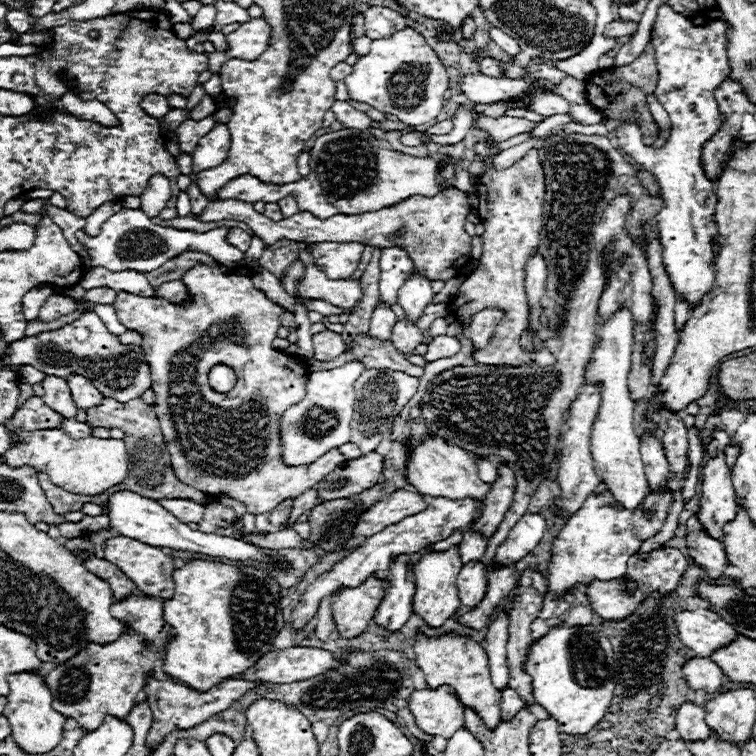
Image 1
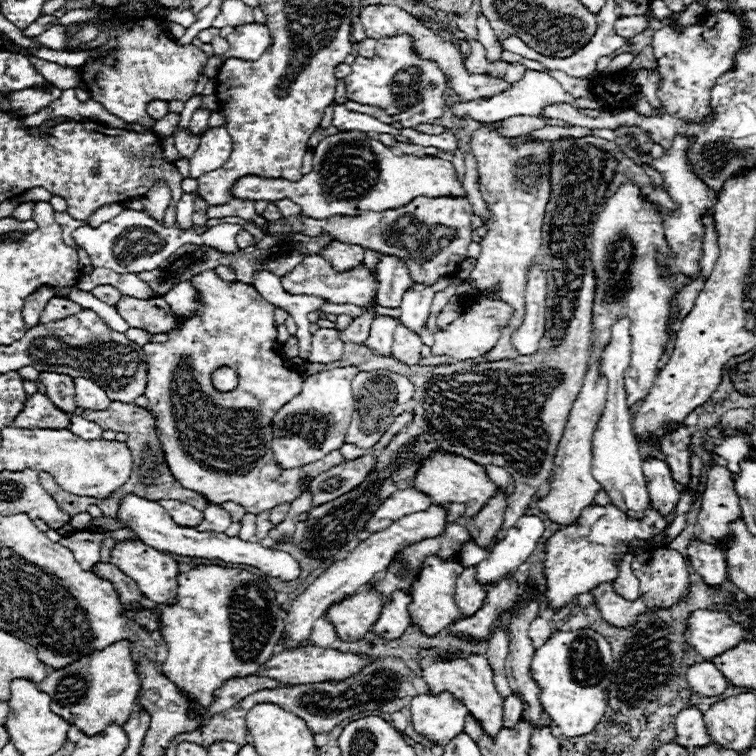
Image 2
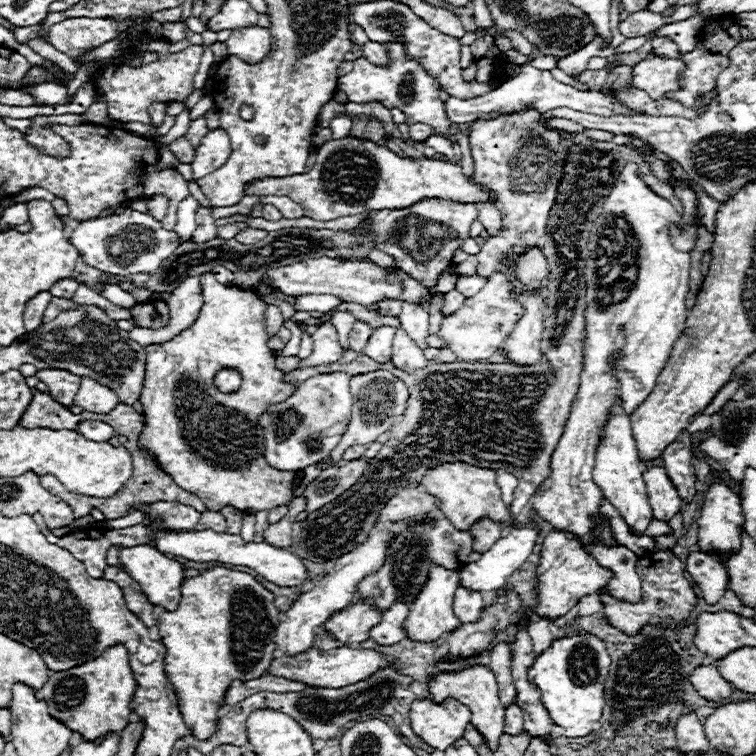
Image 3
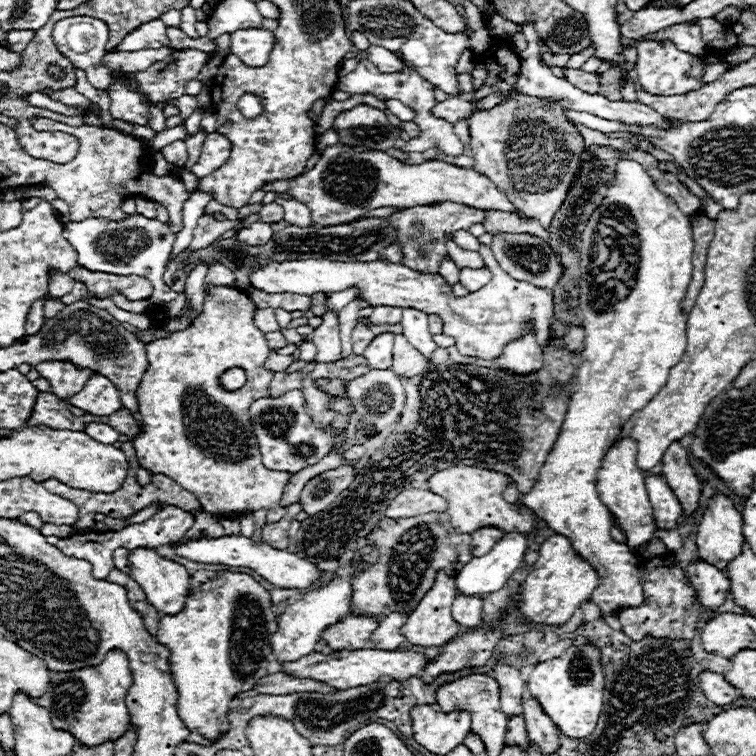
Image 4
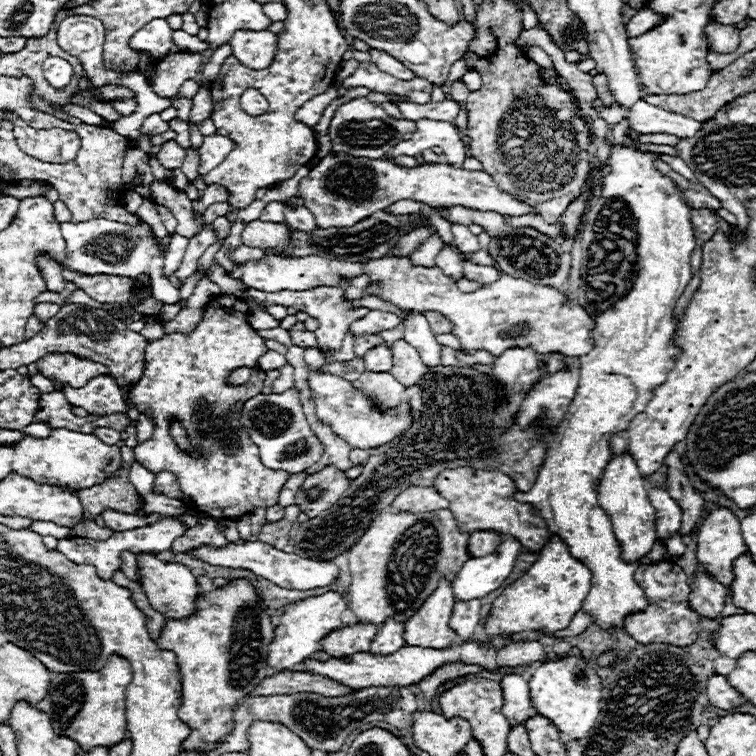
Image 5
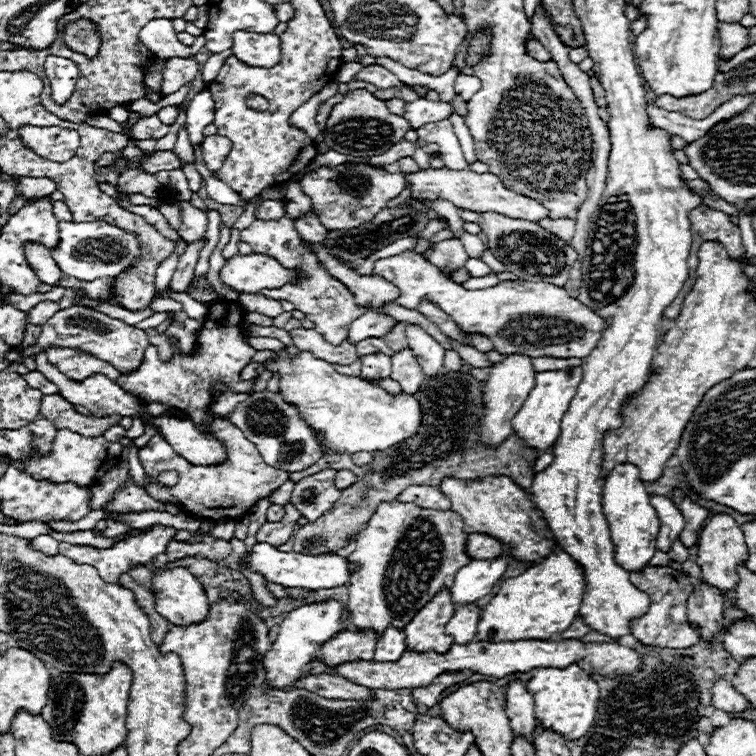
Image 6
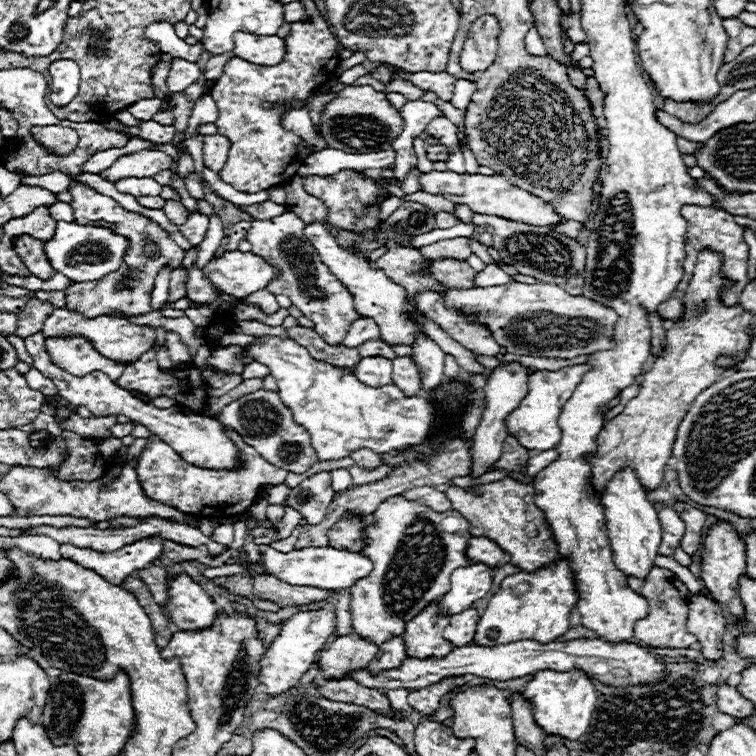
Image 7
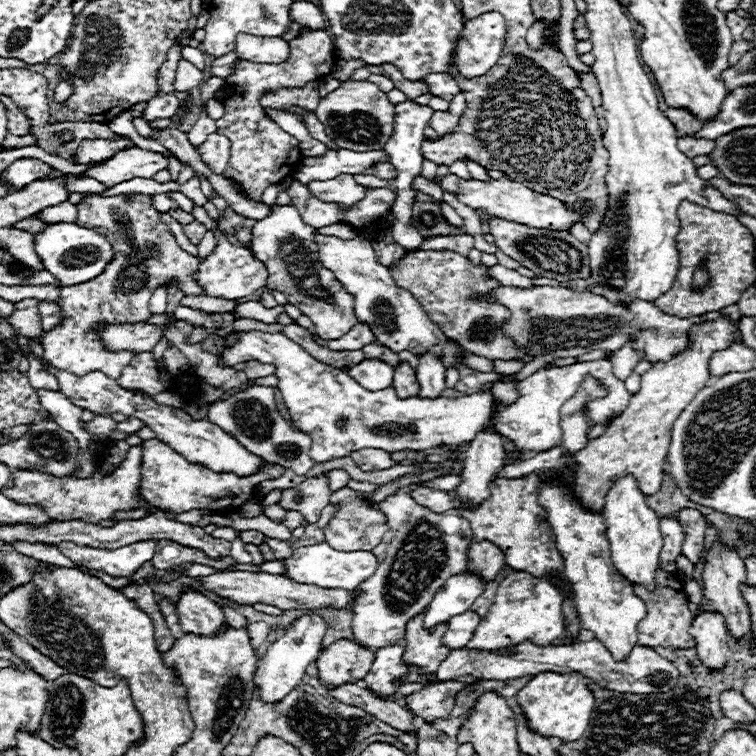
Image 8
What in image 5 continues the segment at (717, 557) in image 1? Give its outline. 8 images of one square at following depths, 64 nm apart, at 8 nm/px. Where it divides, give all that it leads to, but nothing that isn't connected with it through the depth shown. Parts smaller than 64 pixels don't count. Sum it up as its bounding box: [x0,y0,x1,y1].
[690,570,728,618]

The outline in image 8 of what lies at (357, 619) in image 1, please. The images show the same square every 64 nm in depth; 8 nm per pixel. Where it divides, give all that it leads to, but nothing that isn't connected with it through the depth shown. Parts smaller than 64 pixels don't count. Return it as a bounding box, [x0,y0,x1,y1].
[316,640,374,688]

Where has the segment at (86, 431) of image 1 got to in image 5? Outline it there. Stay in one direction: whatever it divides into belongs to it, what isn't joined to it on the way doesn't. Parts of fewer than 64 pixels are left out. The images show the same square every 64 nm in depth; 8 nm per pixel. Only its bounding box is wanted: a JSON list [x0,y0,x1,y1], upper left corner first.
[94,428,120,444]

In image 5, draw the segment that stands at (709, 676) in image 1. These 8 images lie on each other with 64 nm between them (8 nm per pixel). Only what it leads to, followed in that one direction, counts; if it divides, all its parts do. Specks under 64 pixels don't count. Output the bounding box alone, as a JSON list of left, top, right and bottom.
[708,674,746,710]

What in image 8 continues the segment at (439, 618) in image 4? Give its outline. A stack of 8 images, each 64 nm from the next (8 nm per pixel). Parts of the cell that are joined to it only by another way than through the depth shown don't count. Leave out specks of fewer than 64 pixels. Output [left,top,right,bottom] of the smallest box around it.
[404,614,450,676]

